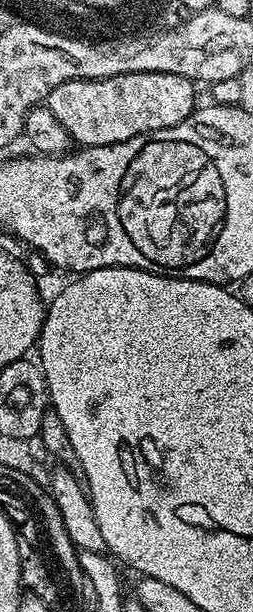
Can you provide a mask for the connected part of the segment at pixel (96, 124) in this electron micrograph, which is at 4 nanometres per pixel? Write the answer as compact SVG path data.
M138 72L137 74L123 74L113 78L83 78L70 80L66 84L58 84L54 92L50 92L46 105L54 117L70 132L73 143L85 146L109 146L130 140L139 134L149 134L162 128L170 128L174 124L182 124L197 109L197 87L188 78L163 74L162 72Z

